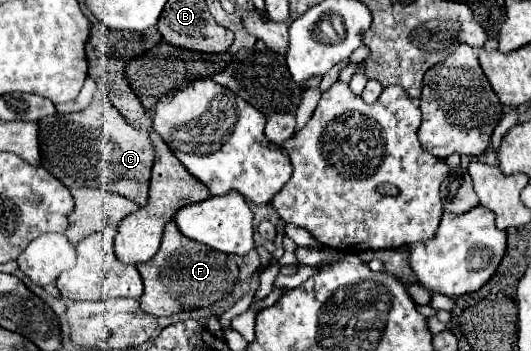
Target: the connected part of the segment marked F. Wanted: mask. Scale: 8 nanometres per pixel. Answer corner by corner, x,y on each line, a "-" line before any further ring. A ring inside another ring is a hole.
167,222
159,252
143,264
137,264
145,292
139,298
141,310
151,316
173,316
185,310
207,308
233,294
239,280
239,266
223,252
183,236
175,222

